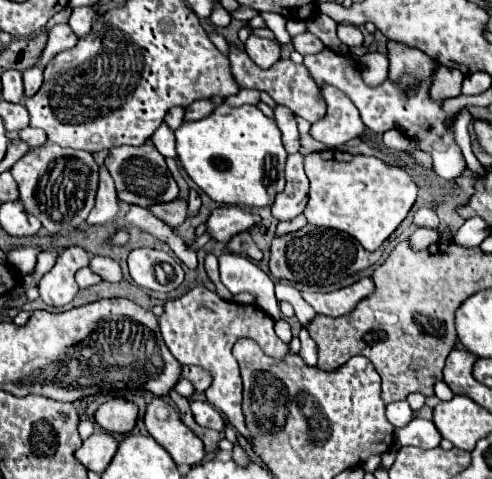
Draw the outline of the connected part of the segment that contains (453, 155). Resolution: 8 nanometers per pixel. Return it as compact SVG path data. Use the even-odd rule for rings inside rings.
M324 49L315 55L304 56L303 63L308 67L312 79L318 85L328 83L328 85L334 85L340 91L344 91L352 99L352 103L358 107L358 111L362 115L362 121L372 131L384 133L384 131L388 131L392 127L398 127L410 139L408 151L412 151L414 147L430 151L432 153L432 161L434 161L434 173L438 177L454 179L466 169L466 161L464 161L464 157L460 153L460 147L454 143L454 137L452 137L452 121L454 121L454 117L444 115L442 109L440 109L442 103L440 101L432 101L428 97L428 83L430 83L430 79L420 83L416 95L406 95L404 87L406 87L406 83L410 83L410 77L402 77L400 83L392 83L392 81L386 79L380 87L372 89L372 87L368 87L362 81L358 67L346 63L346 59L342 55L330 51L330 49Z

